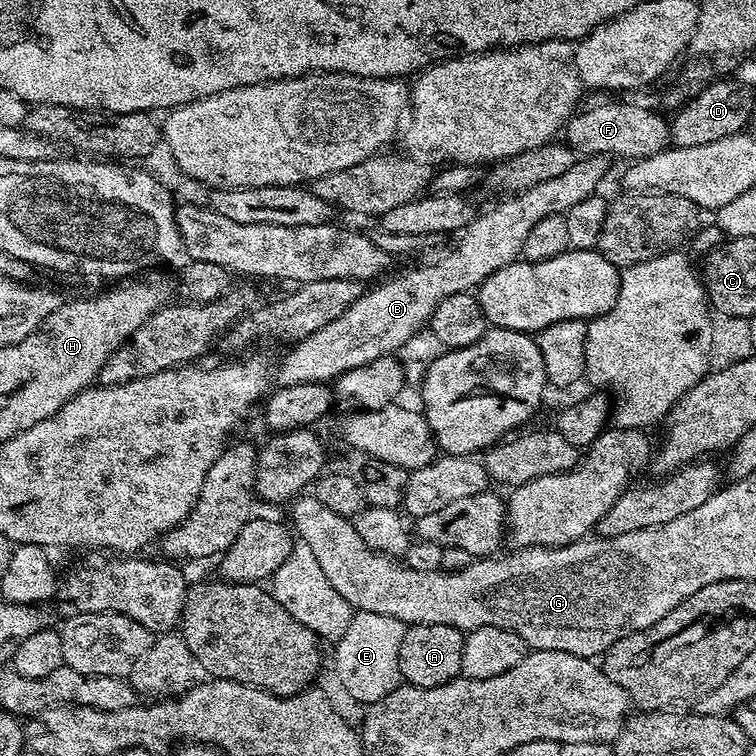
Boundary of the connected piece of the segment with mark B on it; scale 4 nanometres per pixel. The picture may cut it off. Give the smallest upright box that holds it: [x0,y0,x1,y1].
[275,156,610,388]

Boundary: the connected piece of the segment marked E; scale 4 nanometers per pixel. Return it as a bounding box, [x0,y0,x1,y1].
[334,611,406,706]

